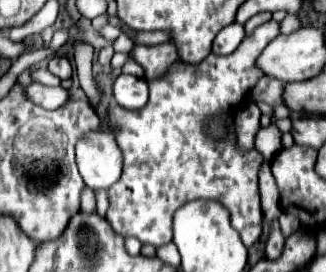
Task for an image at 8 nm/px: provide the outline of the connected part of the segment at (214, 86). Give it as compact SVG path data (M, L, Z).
M267 21L265 25L257 27L253 35L245 37L231 55L225 57L213 57L213 53L201 61L199 65L187 65L181 61L175 61L171 69L161 77L149 81L149 101L145 107L129 111L119 105L107 107L109 115L109 131L115 135L115 141L123 153L123 173L113 187L109 187L109 209L107 209L107 221L119 233L121 237L137 237L141 243L149 243L153 247L167 245L173 239L173 213L193 199L213 199L225 205L231 211L231 225L239 231L243 243L251 247L259 235L261 235L261 205L259 205L259 187L257 187L257 173L263 163L263 155L255 149L251 151L239 151L235 145L233 131L229 133L229 139L215 141L209 139L201 129L205 117L209 115L229 115L245 95L255 87L255 83L263 77L263 73L255 67L255 61L265 49L269 41L273 41L279 35L279 23Z

